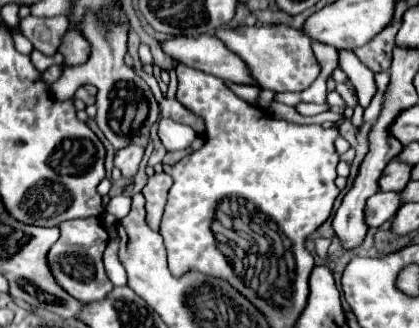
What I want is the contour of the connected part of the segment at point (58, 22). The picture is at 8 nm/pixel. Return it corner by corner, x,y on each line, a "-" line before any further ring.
27,16
19,22
19,30
39,52
53,56
61,46
63,34
67,32
67,18
65,16
55,16
55,18

